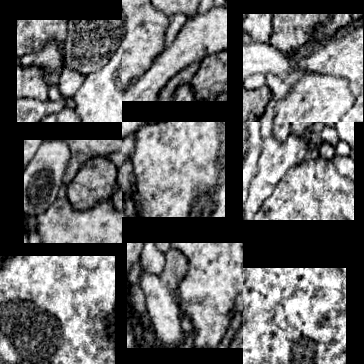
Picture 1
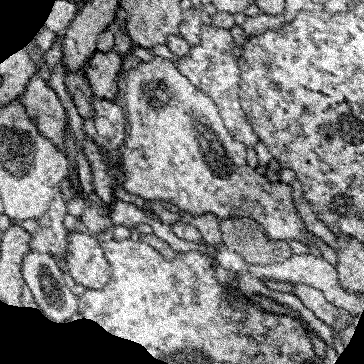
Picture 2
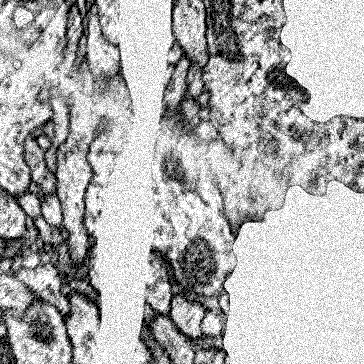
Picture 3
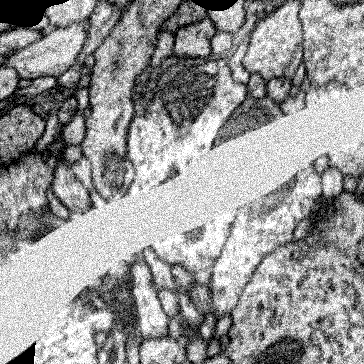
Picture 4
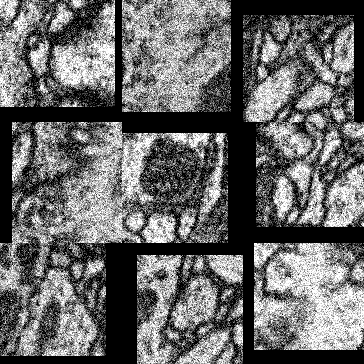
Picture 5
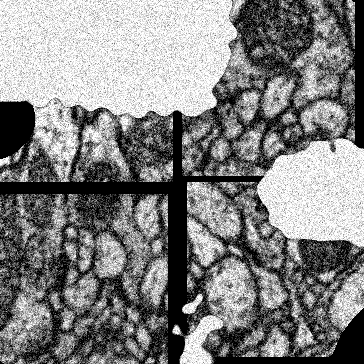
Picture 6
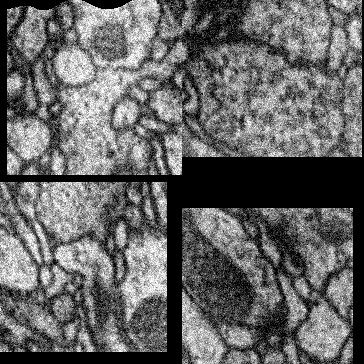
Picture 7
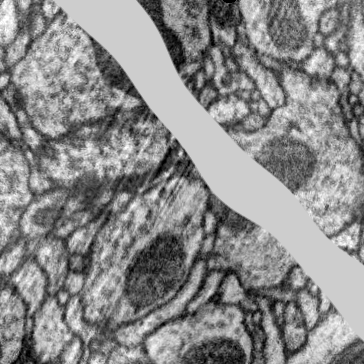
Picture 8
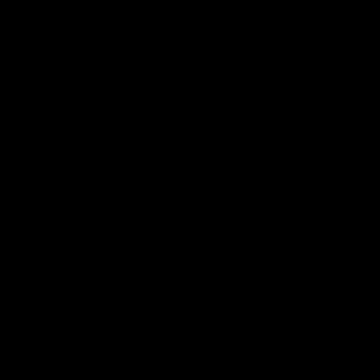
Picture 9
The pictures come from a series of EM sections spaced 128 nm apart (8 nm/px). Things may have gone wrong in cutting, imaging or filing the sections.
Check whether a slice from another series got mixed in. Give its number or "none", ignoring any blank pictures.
6

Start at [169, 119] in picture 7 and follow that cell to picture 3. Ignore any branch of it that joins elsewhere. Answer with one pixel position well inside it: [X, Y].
[188, 15]

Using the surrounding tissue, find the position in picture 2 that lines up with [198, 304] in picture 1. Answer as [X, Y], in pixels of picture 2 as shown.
[283, 236]

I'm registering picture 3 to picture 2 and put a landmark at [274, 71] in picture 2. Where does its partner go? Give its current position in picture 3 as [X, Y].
[302, 175]

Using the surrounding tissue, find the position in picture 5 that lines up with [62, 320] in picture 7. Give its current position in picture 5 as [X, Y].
[280, 45]

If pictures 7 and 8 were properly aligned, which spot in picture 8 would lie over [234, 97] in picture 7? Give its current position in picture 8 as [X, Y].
[137, 135]

